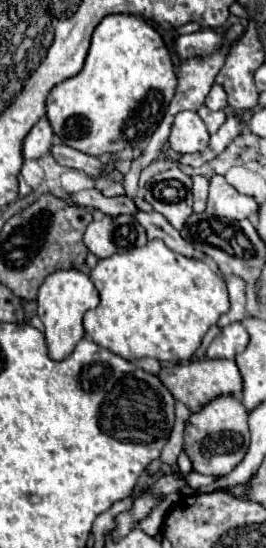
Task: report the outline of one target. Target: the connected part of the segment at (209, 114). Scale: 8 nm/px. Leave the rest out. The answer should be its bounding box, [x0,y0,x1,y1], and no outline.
[198,106,226,134]

